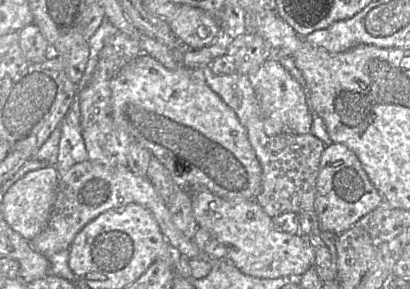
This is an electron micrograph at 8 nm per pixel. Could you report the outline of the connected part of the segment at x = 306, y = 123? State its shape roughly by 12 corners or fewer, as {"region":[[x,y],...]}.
{"region":[[269,58],[247,77],[267,136],[311,133],[304,90]]}

